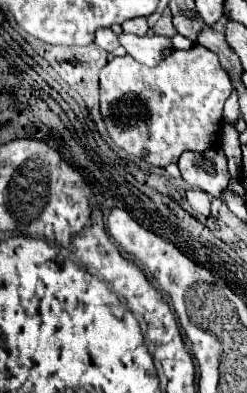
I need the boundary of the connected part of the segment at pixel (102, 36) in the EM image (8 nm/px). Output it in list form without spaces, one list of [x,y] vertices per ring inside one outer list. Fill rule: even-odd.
[[[97,29],[95,31],[95,41],[93,41],[97,47],[105,49],[105,51],[113,51],[115,47],[119,47],[119,41],[117,41],[117,35],[111,31],[111,29]]]

